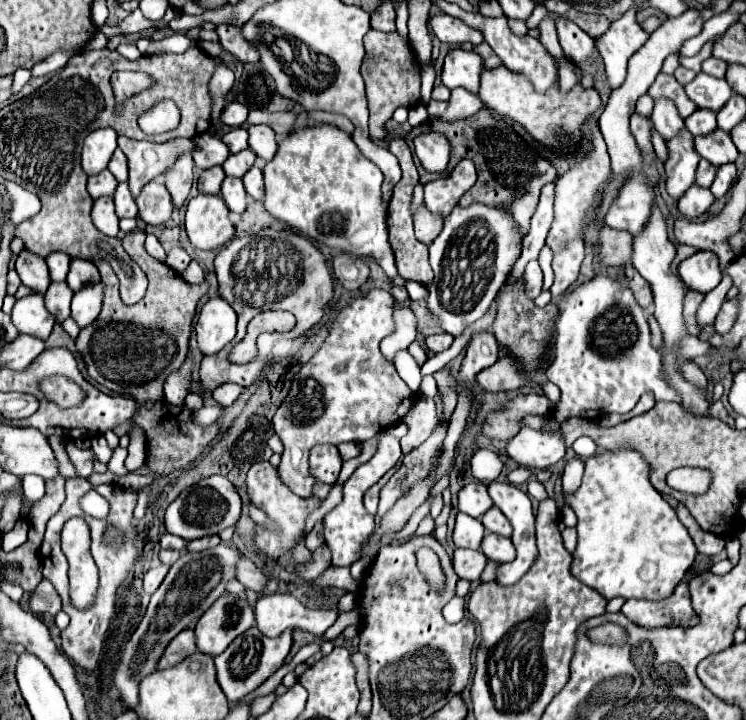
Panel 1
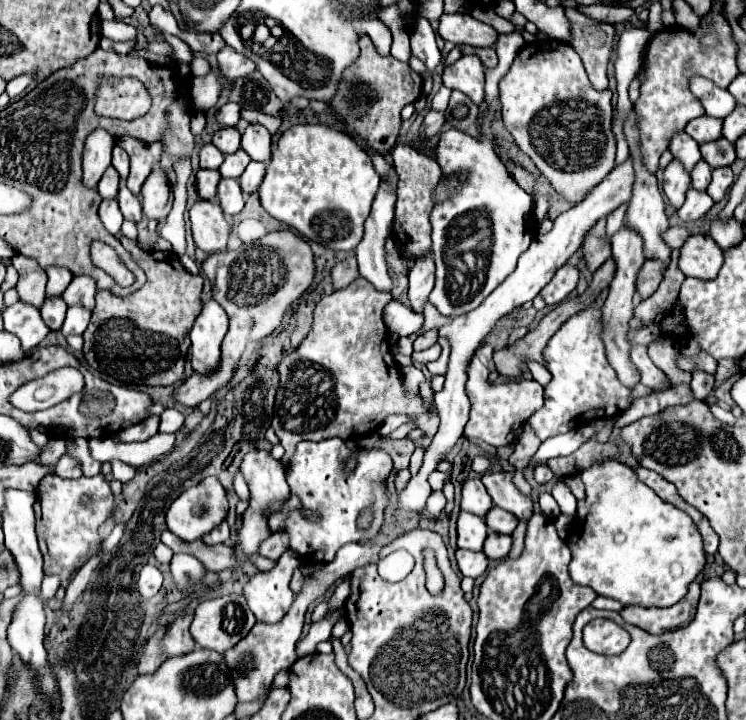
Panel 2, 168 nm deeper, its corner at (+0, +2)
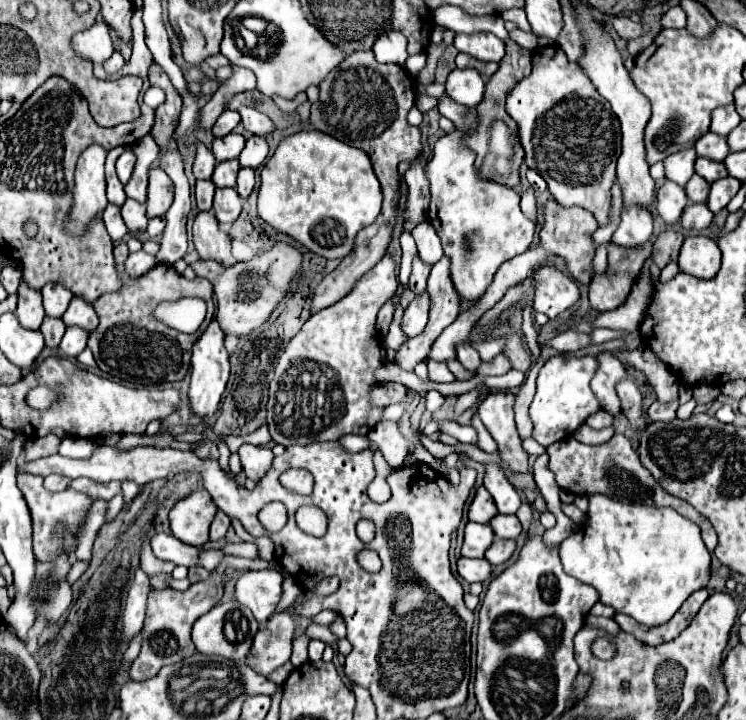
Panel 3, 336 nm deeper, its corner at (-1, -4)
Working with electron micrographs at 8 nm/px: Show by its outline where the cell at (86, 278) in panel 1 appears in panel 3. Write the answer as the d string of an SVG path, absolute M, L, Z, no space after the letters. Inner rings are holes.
M73 298L67 312L63 314L63 322L67 326L77 326L77 328L83 328L85 332L93 332L99 324L99 318L93 310L91 304L87 304L83 298Z

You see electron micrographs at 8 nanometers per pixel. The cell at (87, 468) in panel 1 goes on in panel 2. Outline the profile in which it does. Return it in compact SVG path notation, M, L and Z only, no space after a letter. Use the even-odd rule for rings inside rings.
M64 454L54 470L58 476L62 478L80 478L82 476L82 466L78 464L76 458L72 458L70 454Z

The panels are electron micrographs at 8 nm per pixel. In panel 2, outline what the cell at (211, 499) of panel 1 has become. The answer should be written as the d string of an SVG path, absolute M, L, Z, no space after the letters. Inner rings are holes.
M204 478L200 484L188 488L182 492L176 502L172 502L168 514L166 514L166 526L172 534L176 534L182 540L198 540L204 534L208 534L212 528L216 528L228 514L228 496L224 486L218 482L218 478Z

